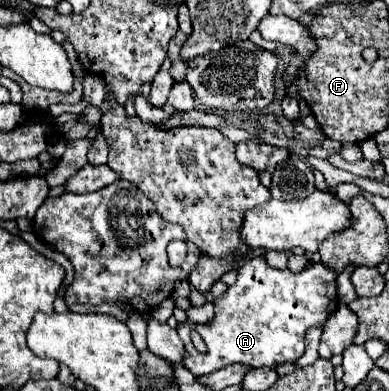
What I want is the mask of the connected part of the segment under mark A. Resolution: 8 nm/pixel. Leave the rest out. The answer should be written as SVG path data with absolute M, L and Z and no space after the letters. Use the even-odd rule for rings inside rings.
M250 259L248 263L244 263L244 267L240 267L238 271L238 279L232 287L228 287L220 297L214 297L214 319L208 323L178 323L176 331L180 335L180 339L184 341L184 361L182 365L192 371L194 375L208 375L212 371L224 369L232 363L240 363L246 365L250 369L260 369L260 367L270 367L276 369L282 363L294 363L302 357L304 353L304 333L306 329L310 329L316 323L324 323L334 307L336 307L336 273L330 271L328 267L324 267L322 263L310 263L306 267L306 271L294 275L290 269L274 269L268 267L264 259ZM196 329L200 333L200 337L204 339L208 353L202 355L194 349L192 341L190 341L190 331Z

